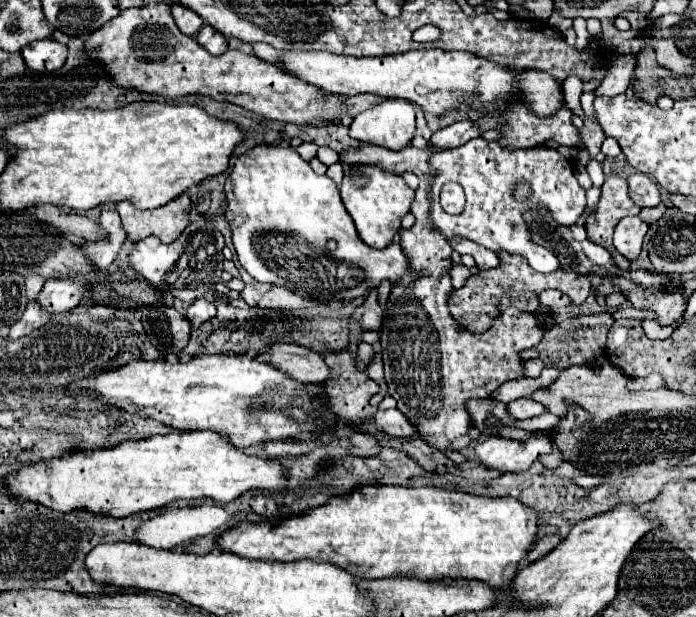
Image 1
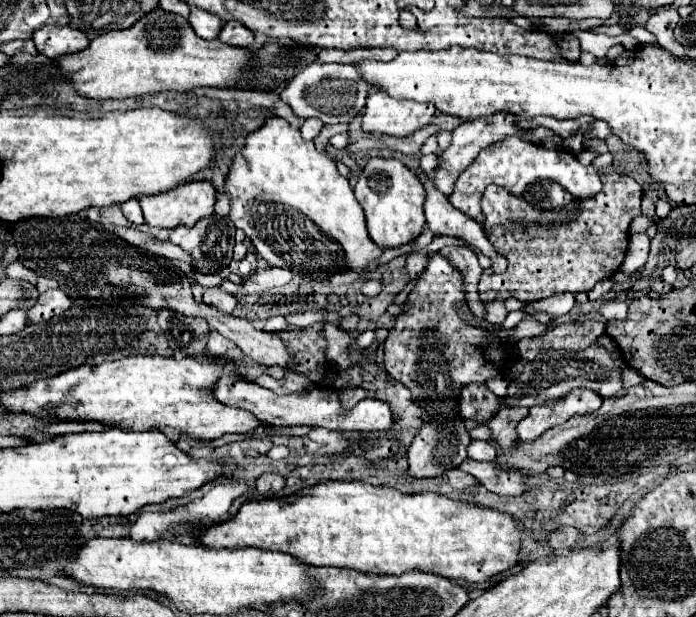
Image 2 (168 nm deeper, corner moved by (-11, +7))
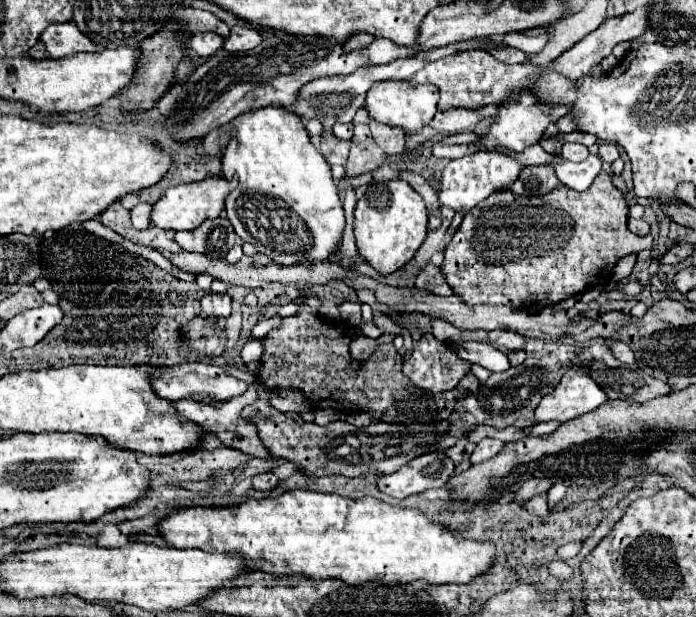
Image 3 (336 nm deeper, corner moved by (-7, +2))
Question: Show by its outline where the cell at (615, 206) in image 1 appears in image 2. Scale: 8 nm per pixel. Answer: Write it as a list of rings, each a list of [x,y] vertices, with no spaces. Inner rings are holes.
[[[613,167],[599,171],[603,189],[589,199],[573,199],[569,205],[557,207],[557,209],[539,209],[529,207],[529,203],[523,197],[517,197],[509,193],[503,187],[489,185],[481,199],[481,211],[483,211],[483,231],[497,253],[501,253],[507,259],[507,269],[501,275],[495,275],[493,271],[485,271],[479,279],[477,291],[479,299],[483,303],[495,301],[495,299],[507,299],[517,297],[519,301],[539,301],[553,297],[557,293],[579,293],[579,291],[591,291],[593,285],[601,279],[609,279],[617,269],[621,267],[629,243],[629,223],[633,217],[641,215],[641,185],[635,183],[629,175],[623,175],[615,171]]]

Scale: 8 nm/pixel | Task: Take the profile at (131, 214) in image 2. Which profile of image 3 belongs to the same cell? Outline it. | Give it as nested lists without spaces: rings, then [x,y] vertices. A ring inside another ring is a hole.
[[[137,204],[135,208],[131,208],[131,222],[137,230],[149,228],[149,212],[151,212],[151,204]]]

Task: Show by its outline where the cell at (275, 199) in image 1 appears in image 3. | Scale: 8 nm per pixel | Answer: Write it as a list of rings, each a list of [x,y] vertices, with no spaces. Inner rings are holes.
[[[265,106],[235,118],[225,126],[231,130],[231,140],[221,156],[223,176],[227,180],[239,178],[237,188],[225,200],[225,212],[235,228],[235,234],[257,248],[257,252],[269,256],[279,266],[307,264],[309,260],[329,260],[343,238],[345,214],[339,198],[337,184],[333,182],[331,168],[321,152],[311,144],[309,134],[299,116],[289,114],[283,106]]]

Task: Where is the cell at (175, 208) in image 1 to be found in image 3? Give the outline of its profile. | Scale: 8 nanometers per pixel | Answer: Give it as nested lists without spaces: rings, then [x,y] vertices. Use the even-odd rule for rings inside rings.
[[[211,176],[211,178],[205,178],[201,182],[171,186],[153,204],[151,224],[157,226],[157,228],[163,228],[163,230],[195,230],[207,218],[217,218],[221,214],[225,198],[229,196],[229,192],[232,192],[237,187],[237,184],[237,176],[231,182],[225,180],[225,178],[219,178],[219,176]]]

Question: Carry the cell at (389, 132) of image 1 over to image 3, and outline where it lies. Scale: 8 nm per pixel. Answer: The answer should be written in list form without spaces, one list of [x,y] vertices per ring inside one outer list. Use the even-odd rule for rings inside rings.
[[[395,80],[395,82],[373,84],[371,90],[367,92],[365,108],[375,122],[403,128],[407,134],[415,134],[415,132],[423,130],[433,120],[433,116],[437,112],[437,100],[439,100],[439,90],[433,84],[411,86],[405,80]]]

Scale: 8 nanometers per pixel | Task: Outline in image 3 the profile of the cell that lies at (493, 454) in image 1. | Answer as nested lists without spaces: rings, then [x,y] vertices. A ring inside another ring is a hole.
[[[569,370],[559,386],[541,400],[535,410],[535,424],[539,422],[567,422],[585,412],[591,412],[607,402],[605,392],[581,370]]]

